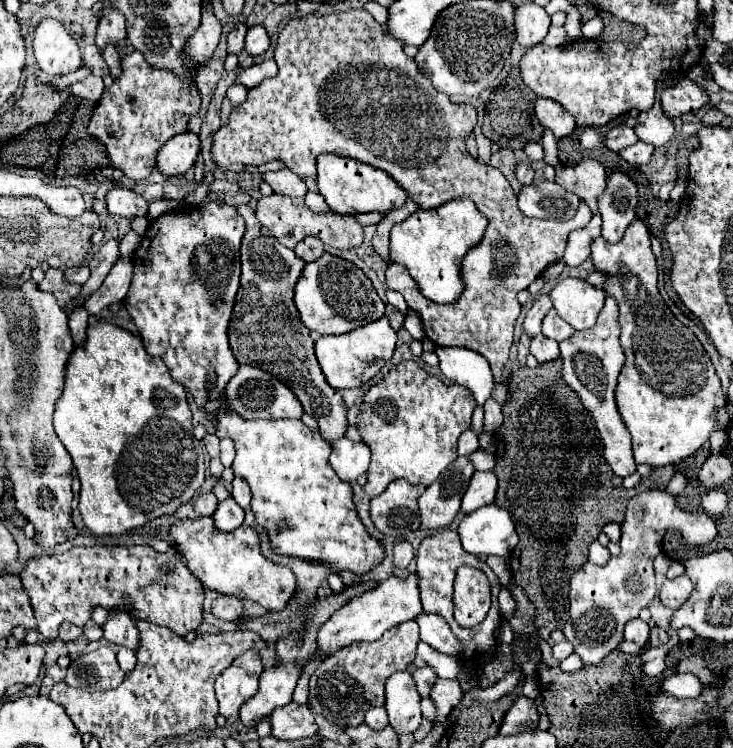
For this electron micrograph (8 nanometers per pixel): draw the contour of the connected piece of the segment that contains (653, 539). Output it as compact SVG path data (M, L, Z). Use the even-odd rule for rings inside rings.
M647 490L637 494L635 498L629 500L627 504L627 516L623 522L623 536L621 536L621 554L611 558L605 566L595 566L593 562L583 564L577 572L571 574L569 578L569 620L563 626L565 638L573 644L575 654L581 658L583 666L595 666L599 664L611 650L619 646L623 640L623 628L629 620L637 618L643 608L647 608L655 594L655 572L653 572L653 560L659 554L659 544L665 534L665 530L679 530L683 540L687 544L699 546L699 544L709 544L717 536L714 520L706 513L691 513L681 510L665 490Z

